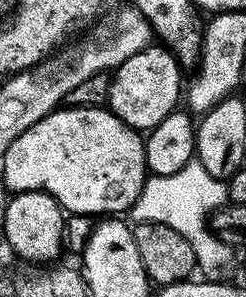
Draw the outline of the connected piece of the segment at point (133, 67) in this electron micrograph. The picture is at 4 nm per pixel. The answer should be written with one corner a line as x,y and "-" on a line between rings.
151,46
132,54
132,58
125,60
119,68
113,69
110,78
109,111
119,116
132,129
155,128
179,107
180,97
184,92
182,75
182,65
165,46

